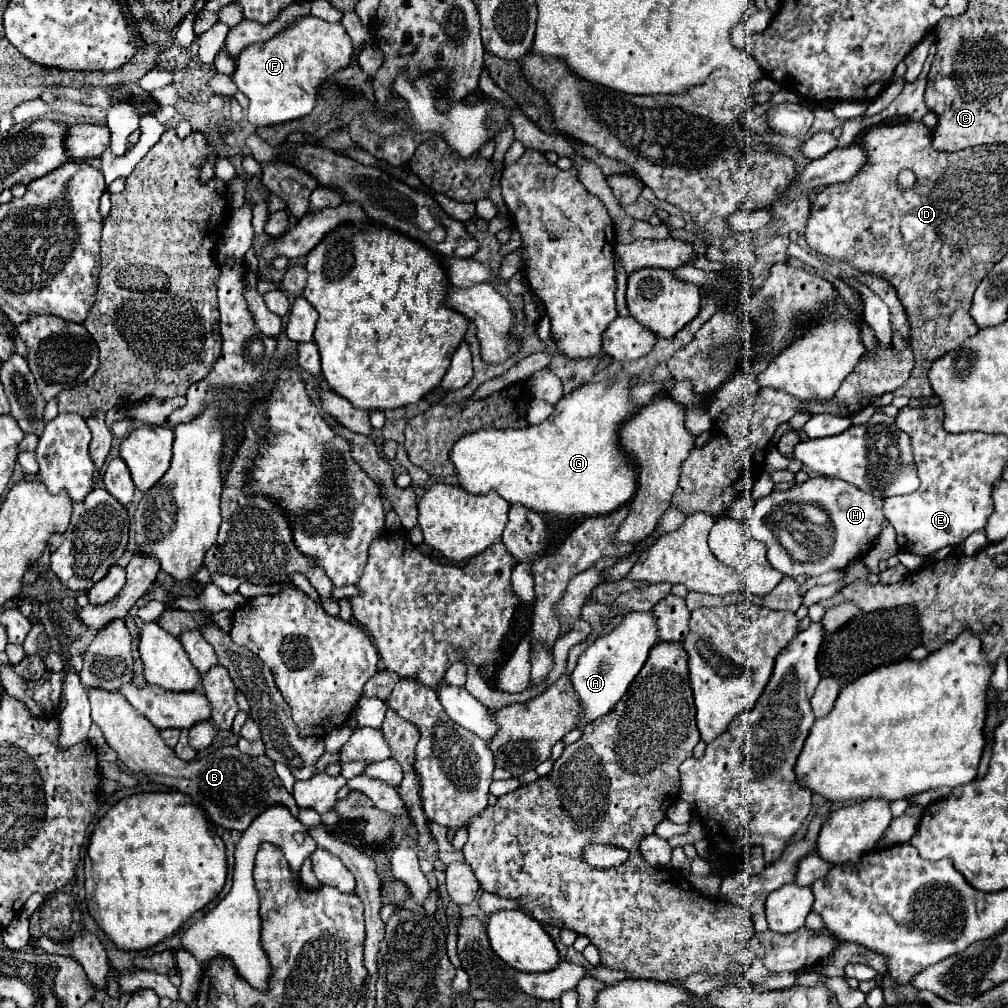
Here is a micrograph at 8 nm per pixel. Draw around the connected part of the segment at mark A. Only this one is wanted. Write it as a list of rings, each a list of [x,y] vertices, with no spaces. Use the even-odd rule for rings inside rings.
[[[630,612],[622,616],[622,622],[606,636],[600,636],[594,644],[590,644],[572,672],[572,686],[576,694],[576,702],[580,706],[578,724],[590,724],[596,718],[608,714],[614,704],[626,694],[628,686],[644,666],[650,648],[658,642],[656,626],[652,612]]]

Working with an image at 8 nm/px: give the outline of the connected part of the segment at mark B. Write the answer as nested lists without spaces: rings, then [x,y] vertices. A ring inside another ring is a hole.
[[[90,688],[88,698],[92,702],[92,722],[102,730],[108,746],[116,750],[118,758],[132,772],[142,772],[158,784],[166,784],[178,788],[182,794],[188,794],[194,804],[204,810],[212,826],[242,832],[268,804],[284,804],[296,816],[298,806],[292,794],[282,786],[278,774],[272,772],[272,760],[266,754],[252,758],[242,754],[236,746],[224,746],[200,756],[200,760],[184,762],[164,744],[158,728],[154,728],[154,724],[150,724],[144,716],[138,716],[120,692]]]

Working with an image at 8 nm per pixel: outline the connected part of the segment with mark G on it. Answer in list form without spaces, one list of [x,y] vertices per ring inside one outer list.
[[[624,376],[624,378],[616,378],[616,380],[610,380],[610,382],[598,382],[598,384],[586,384],[570,394],[566,394],[554,408],[554,414],[550,418],[546,418],[542,424],[536,424],[536,426],[526,426],[526,428],[508,428],[508,430],[480,430],[480,432],[474,432],[474,434],[466,434],[462,436],[450,450],[450,460],[456,468],[456,476],[458,476],[458,486],[464,488],[466,492],[470,494],[488,494],[488,492],[496,492],[500,494],[508,504],[520,504],[532,512],[538,512],[538,514],[560,514],[560,516],[582,516],[582,518],[590,518],[590,516],[604,516],[604,514],[610,514],[614,512],[616,508],[624,506],[626,500],[632,498],[634,490],[636,490],[636,472],[634,472],[634,464],[628,460],[628,456],[622,456],[624,452],[620,450],[620,444],[618,444],[618,428],[620,424],[630,418],[634,412],[636,412],[636,406],[632,406],[628,402],[628,392],[630,392],[632,384],[630,384],[630,376]]]

